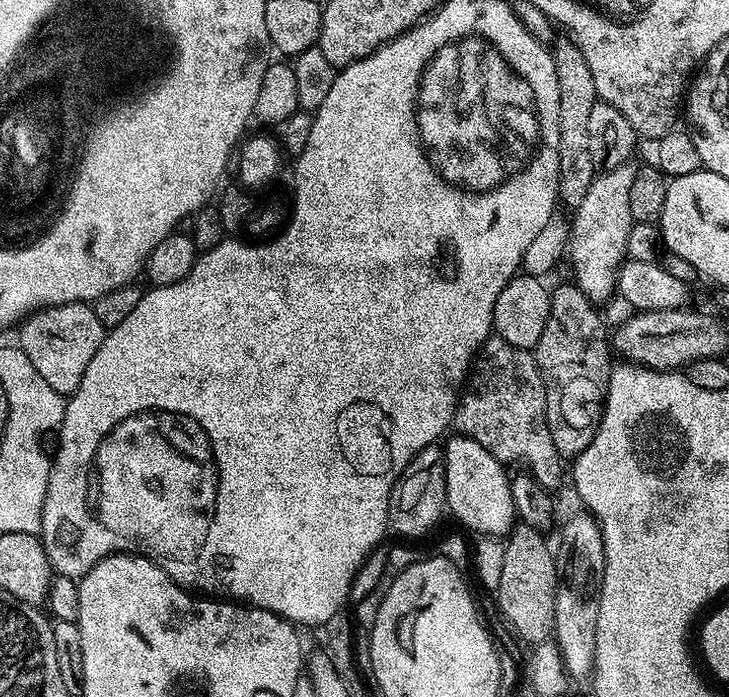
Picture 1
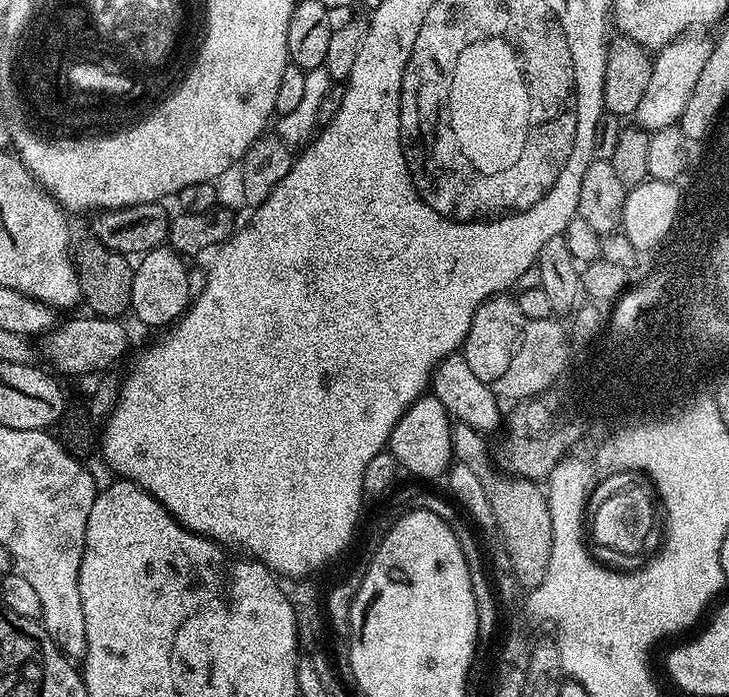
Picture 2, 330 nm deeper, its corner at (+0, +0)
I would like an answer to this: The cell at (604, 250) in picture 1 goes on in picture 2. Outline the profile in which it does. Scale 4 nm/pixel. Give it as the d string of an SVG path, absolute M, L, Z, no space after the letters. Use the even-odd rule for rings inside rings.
M689 30L655 53L650 82L634 115L635 123L645 132L651 134L679 125L686 102L690 102L690 94L694 94L694 86L698 86L698 77L706 67L706 58L712 53L713 37L700 32L703 31Z

